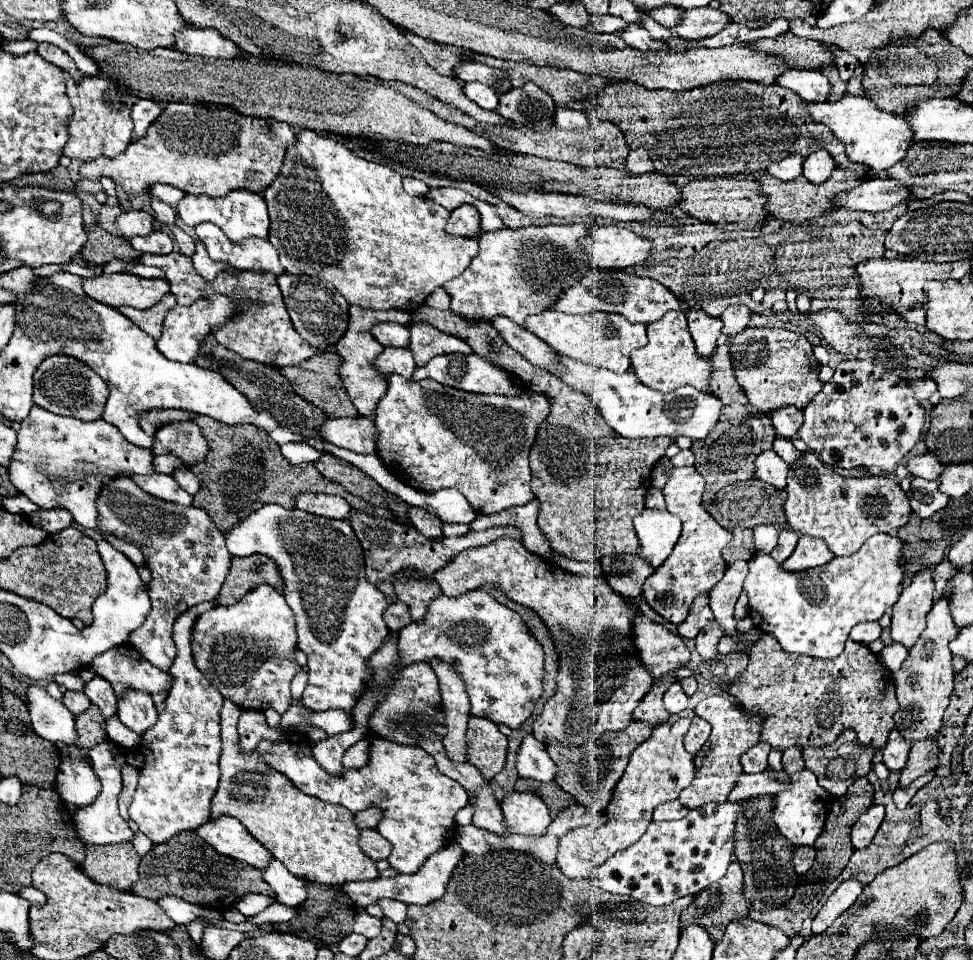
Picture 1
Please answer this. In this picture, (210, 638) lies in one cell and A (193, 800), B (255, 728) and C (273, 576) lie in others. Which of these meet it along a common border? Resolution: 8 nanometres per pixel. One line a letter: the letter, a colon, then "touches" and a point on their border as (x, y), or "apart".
A: touches (193, 657)
B: touches (253, 708)
C: touches (250, 590)

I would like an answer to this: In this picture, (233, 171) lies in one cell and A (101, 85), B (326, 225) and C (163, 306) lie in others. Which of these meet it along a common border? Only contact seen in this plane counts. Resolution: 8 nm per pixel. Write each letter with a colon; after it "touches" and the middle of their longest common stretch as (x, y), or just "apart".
A: touches (109, 156)
B: touches (283, 161)
C: apart

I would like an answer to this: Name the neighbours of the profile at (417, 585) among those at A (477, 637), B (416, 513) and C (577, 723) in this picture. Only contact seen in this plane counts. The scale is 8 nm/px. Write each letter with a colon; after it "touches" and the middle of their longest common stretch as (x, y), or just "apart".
A: touches (426, 609)
B: apart
C: touches (437, 584)

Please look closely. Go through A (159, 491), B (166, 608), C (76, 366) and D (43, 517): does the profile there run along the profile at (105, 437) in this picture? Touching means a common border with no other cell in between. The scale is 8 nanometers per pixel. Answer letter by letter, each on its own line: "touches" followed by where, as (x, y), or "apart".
A: touches (142, 473)
B: touches (97, 495)
C: touches (65, 415)
D: touches (61, 508)

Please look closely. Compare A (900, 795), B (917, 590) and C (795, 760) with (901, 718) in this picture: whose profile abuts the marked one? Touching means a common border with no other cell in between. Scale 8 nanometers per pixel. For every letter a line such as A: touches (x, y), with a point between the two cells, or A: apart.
A: apart
B: touches (925, 626)
C: apart

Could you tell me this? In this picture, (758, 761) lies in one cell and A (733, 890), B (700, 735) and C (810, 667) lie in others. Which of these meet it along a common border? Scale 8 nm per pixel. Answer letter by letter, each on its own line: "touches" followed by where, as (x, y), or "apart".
A: apart
B: apart
C: touches (766, 742)

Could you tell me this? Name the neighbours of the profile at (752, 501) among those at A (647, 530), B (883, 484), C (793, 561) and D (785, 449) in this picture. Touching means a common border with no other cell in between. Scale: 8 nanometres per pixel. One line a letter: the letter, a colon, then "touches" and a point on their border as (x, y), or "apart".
A: apart
B: touches (783, 505)
C: apart
D: apart

